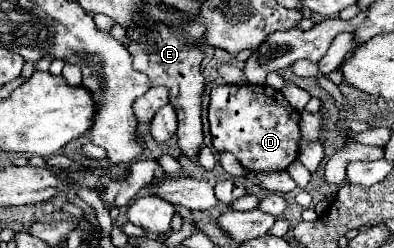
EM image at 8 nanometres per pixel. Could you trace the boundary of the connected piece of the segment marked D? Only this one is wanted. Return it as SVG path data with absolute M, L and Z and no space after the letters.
M216 85L210 91L208 119L216 151L234 153L248 171L284 171L298 157L300 115L276 89L266 85Z

